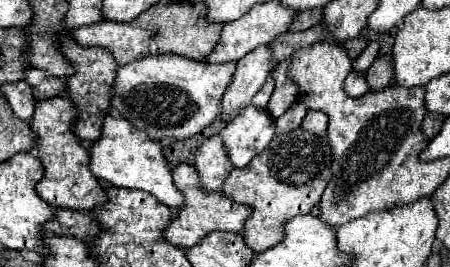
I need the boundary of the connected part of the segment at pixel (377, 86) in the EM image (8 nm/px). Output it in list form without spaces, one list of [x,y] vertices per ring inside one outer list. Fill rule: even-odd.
[[[387,54],[379,56],[379,58],[371,64],[371,68],[369,68],[367,74],[365,74],[365,80],[367,80],[367,86],[369,86],[371,92],[379,92],[381,88],[385,88],[385,86],[391,84],[391,80],[393,80],[393,70],[389,68],[389,56],[387,56]]]

